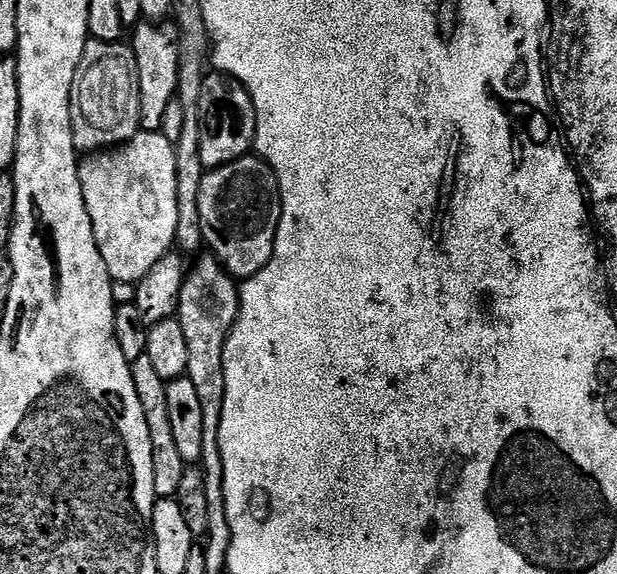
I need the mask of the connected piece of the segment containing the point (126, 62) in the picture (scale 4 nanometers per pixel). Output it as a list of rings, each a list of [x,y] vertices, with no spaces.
[[[94,39],[87,42],[78,66],[78,78],[74,81],[74,94],[70,104],[70,120],[74,130],[74,149],[79,153],[93,153],[127,143],[138,134],[142,126],[140,117],[140,77],[136,65],[136,53],[129,42],[109,43]]]

